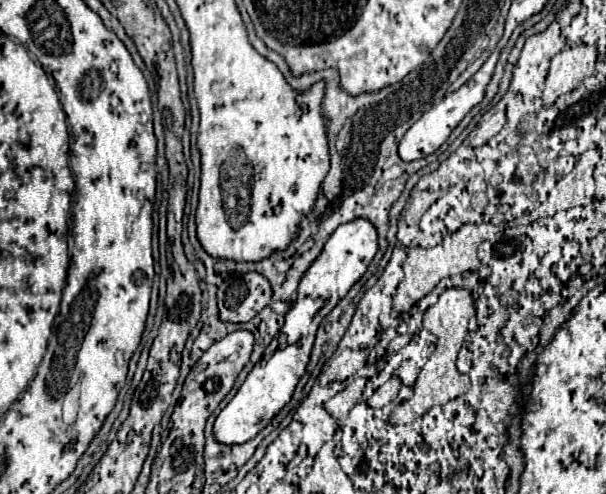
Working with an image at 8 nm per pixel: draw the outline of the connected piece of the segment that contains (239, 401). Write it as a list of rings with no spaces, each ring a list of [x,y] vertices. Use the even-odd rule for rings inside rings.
[[[364,218],[352,220],[334,230],[334,234],[324,244],[320,256],[306,270],[306,276],[302,276],[298,284],[298,298],[286,314],[284,326],[272,338],[262,358],[256,362],[244,384],[238,388],[236,396],[218,414],[214,422],[214,438],[220,444],[234,446],[252,440],[266,424],[270,424],[270,420],[284,408],[284,404],[290,402],[292,392],[306,370],[318,324],[362,278],[376,250],[376,228]]]

